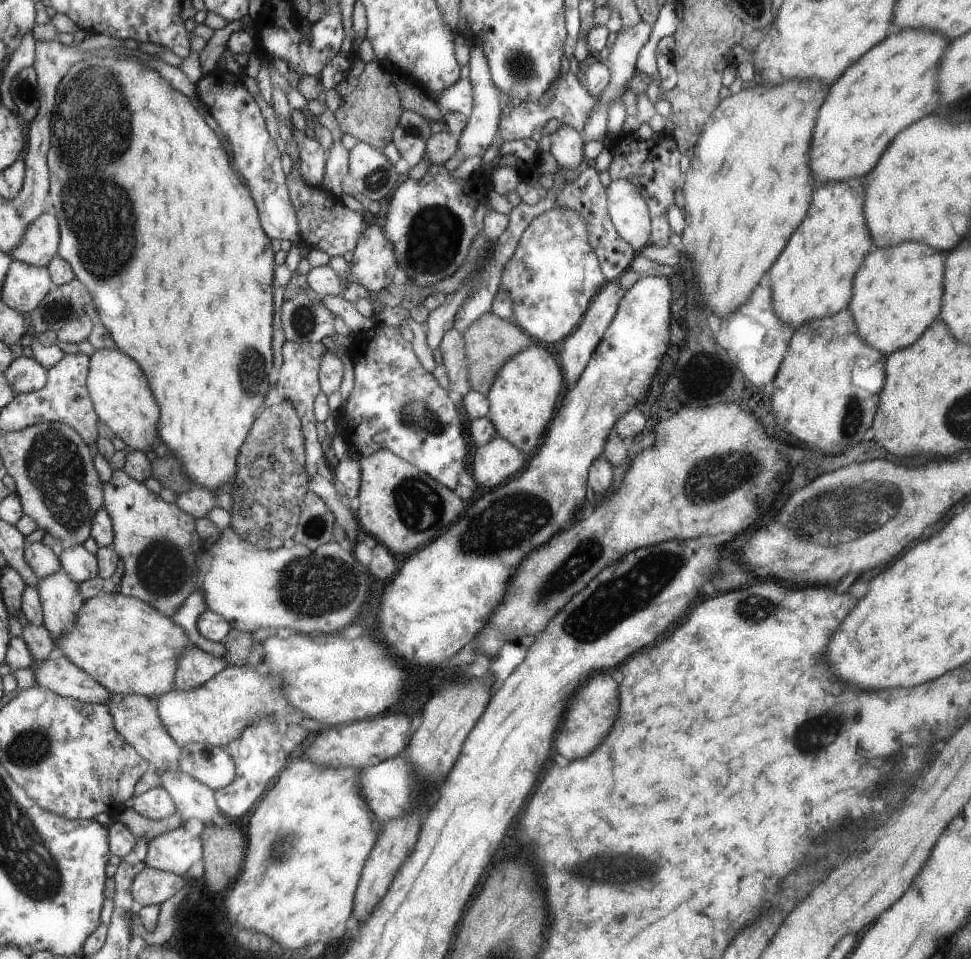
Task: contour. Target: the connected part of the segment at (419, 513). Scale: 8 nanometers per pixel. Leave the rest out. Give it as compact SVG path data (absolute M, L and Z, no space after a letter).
M389 449L362 456L358 464L361 484L357 523L363 534L372 536L392 554L408 554L420 546L427 546L438 536L438 530L456 522L464 506L452 490Z

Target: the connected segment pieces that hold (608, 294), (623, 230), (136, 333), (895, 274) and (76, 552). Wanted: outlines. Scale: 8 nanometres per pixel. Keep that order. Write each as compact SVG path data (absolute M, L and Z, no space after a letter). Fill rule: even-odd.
M616 280L606 284L606 288L602 288L602 292L598 292L598 295L594 296L593 304L590 304L582 323L578 324L579 328L576 328L574 332L565 338L564 346L562 346L560 352L560 360L562 370L565 372L567 390L572 390L576 386L582 372L585 372L589 366L593 353L597 351L610 324L613 323L614 316L617 315L618 304L621 303L622 296L625 296L625 293L626 290Z
M618 178L606 187L608 208L617 232L637 252L651 241L651 215L641 190L630 180Z
M92 54L87 60L76 64L62 80L56 111L53 115L54 146L49 155L52 187L51 196L54 201L62 230L60 255L68 260L77 279L90 288L90 298L96 305L100 321L110 328L112 336L120 344L121 350L134 356L142 368L146 368L146 376L150 376L150 384L154 384L154 396L162 400L162 428L158 426L158 441L164 443L171 451L174 460L180 462L182 472L196 487L206 488L213 495L226 482L233 482L236 476L236 458L240 448L256 420L256 412L262 408L266 400L266 392L270 388L272 374L272 274L274 274L274 250L272 240L268 238L264 226L260 226L257 204L250 196L250 190L238 180L232 172L228 154L222 148L218 136L206 124L204 116L192 106L192 102L172 86L152 68L138 59L100 58ZM110 266L122 266L122 274L118 274Z
M922 241L902 242L894 248L871 252L854 280L850 308L858 318L859 335L866 336L867 343L880 348L887 357L891 352L914 344L930 323L940 318L947 256L928 248Z
M83 545L68 548L61 555L61 560L70 576L80 583L101 576L101 561L98 554L92 554Z

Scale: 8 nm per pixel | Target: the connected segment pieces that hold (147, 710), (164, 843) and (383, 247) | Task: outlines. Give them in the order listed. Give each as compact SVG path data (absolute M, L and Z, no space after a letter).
M113 693L108 700L108 707L114 714L118 731L126 738L144 760L148 760L155 770L179 770L181 745L168 734L156 708L157 699L138 694Z
M184 827L176 828L175 830L168 830L164 834L158 834L156 838L152 838L147 843L147 856L145 864L147 867L151 867L160 871L167 871L176 875L186 874L186 870L202 858L202 842L200 838L196 836L194 840L192 838L186 838L186 830Z
M368 225L352 254L349 274L370 293L389 287L400 274L394 244L386 238L382 226Z

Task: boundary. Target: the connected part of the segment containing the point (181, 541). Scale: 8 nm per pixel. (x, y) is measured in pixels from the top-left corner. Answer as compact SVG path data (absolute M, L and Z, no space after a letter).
M117 470L105 484L105 508L110 512L115 527L115 549L125 562L125 575L121 582L124 595L145 601L165 616L174 616L182 602L193 594L194 574L197 571L196 554L200 552L199 536L195 530L195 519L182 512L177 504L163 500L159 494L150 492L144 483L133 480L125 470Z

